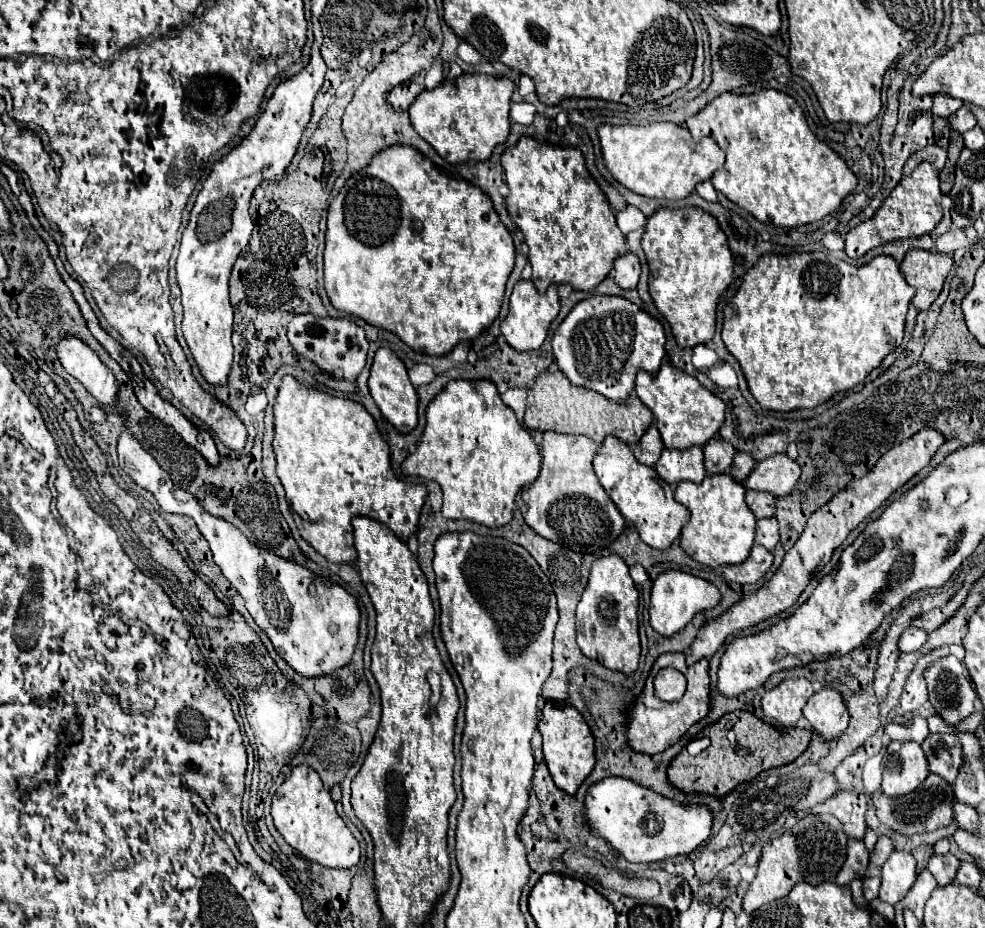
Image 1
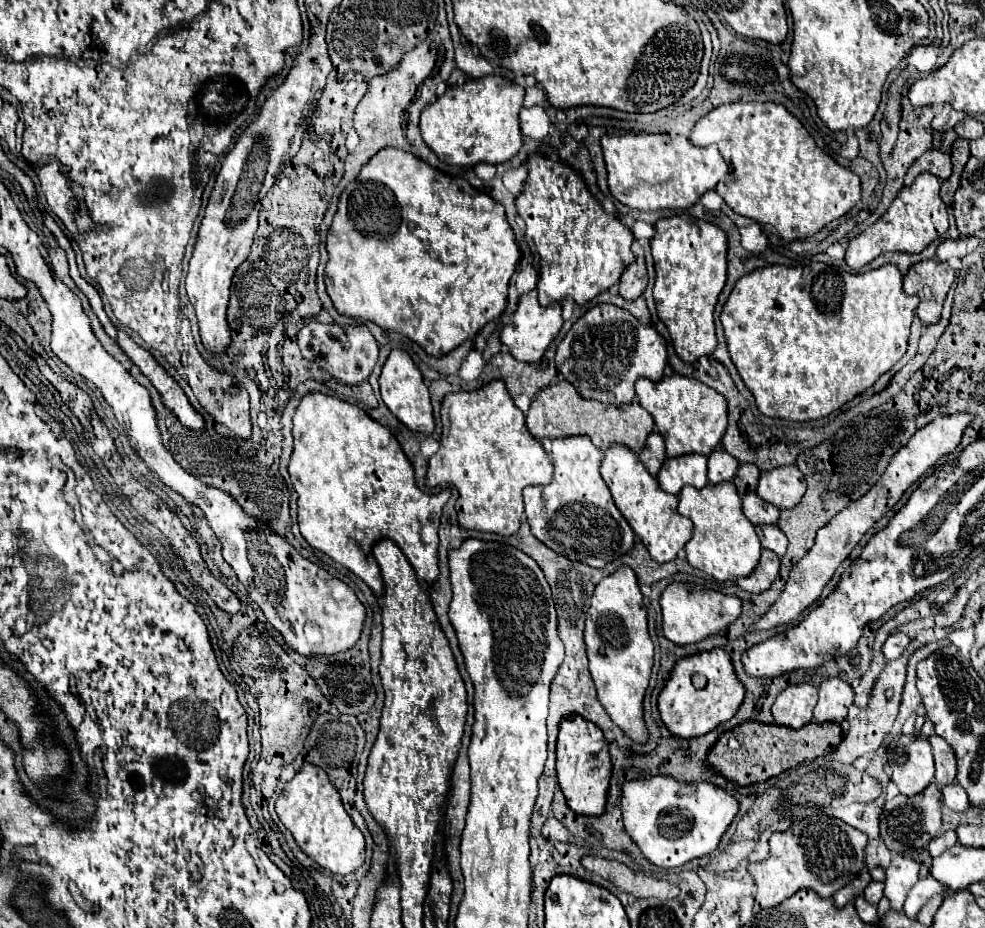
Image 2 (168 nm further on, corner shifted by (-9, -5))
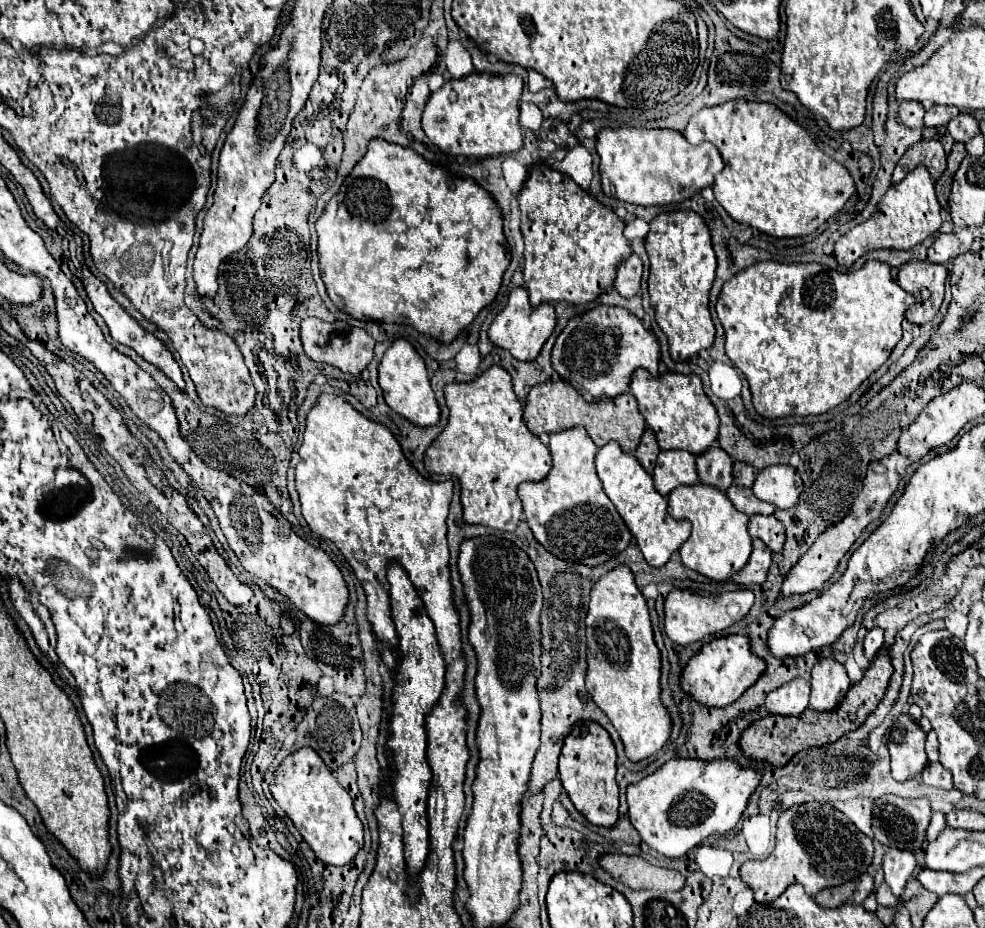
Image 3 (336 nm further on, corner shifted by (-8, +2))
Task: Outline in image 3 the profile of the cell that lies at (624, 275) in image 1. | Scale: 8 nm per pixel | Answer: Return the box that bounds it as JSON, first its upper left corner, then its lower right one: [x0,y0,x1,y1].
[614,255,642,297]

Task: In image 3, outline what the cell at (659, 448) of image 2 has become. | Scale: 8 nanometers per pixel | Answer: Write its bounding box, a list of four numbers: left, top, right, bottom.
[636,427,660,475]

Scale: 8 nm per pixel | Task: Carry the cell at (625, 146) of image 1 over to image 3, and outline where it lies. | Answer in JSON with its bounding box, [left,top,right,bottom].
[596,127,724,205]

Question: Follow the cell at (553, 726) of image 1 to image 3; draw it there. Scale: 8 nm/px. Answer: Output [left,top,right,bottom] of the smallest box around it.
[558,721,618,827]

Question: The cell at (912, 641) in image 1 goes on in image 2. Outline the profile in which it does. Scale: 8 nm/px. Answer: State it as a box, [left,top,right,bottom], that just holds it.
[883,632,911,660]

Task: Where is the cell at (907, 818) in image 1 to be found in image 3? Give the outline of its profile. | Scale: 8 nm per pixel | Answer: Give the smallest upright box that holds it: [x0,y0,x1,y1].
[872,795,932,851]

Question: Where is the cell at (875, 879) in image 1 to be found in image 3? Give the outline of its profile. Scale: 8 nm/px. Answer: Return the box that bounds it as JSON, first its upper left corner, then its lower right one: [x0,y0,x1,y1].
[854,873,874,903]

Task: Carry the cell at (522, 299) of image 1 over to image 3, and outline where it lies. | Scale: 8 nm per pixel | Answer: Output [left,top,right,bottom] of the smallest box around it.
[488,287,556,361]

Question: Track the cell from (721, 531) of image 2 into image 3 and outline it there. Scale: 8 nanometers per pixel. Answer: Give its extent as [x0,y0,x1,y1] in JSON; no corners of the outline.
[668,483,752,581]

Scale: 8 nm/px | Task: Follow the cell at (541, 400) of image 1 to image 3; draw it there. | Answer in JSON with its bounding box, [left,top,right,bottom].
[524,379,646,453]

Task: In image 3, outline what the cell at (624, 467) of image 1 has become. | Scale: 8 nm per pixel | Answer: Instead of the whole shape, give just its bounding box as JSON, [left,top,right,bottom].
[596,441,692,567]

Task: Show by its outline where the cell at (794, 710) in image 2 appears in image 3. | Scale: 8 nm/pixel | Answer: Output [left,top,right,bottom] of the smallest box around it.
[766,679,810,717]

